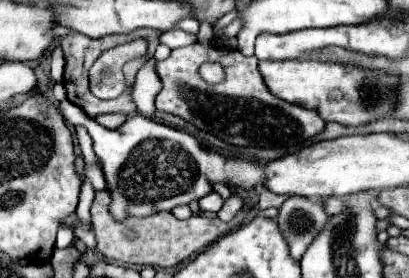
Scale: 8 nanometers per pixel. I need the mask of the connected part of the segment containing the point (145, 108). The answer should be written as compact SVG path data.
M148 60L138 76L136 76L136 84L132 90L132 98L138 106L138 112L142 116L152 116L154 114L154 98L156 92L160 92L160 78L156 78L156 60Z

